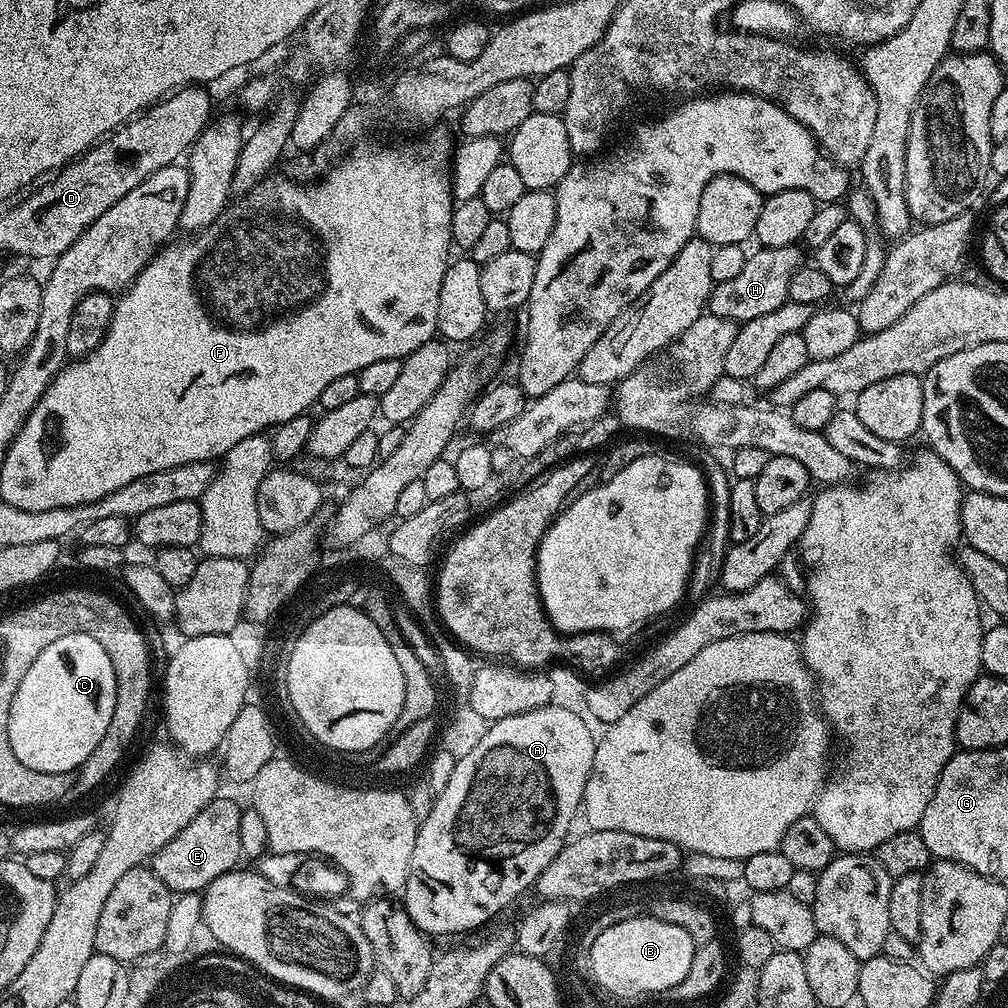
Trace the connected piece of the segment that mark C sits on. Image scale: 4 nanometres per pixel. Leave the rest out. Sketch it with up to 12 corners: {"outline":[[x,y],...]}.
{"outline":[[84,633],[26,670],[9,738],[31,770],[75,773],[114,708]]}

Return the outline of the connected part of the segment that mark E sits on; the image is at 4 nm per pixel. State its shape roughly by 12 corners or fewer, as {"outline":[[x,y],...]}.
{"outline":[[217,795],[150,867],[203,893],[242,860],[242,808]]}

